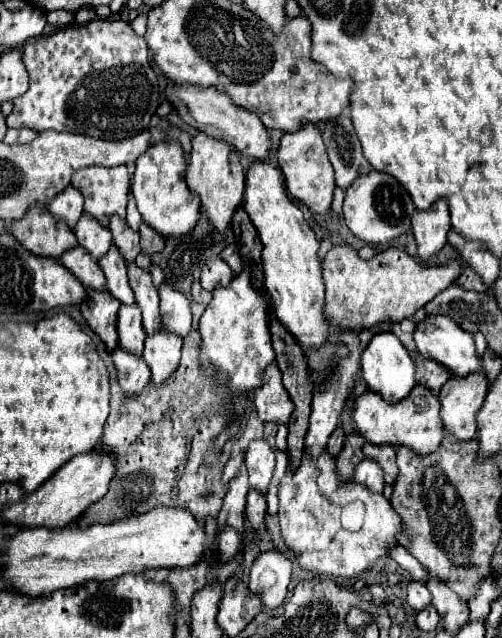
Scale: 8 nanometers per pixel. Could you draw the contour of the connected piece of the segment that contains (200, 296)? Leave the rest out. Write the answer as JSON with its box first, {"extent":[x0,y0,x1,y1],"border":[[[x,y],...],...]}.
{"extent":[191,283,211,307],"border":[[[193,283],[193,287],[191,287],[191,295],[193,295],[193,301],[195,301],[195,303],[201,303],[203,307],[207,307],[209,301],[211,301],[211,293],[205,291],[199,283]]]}

